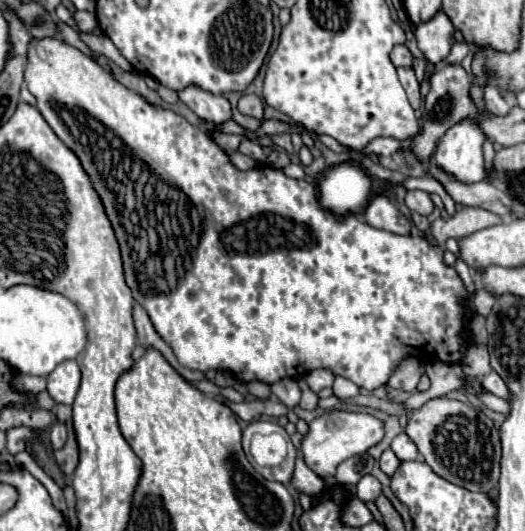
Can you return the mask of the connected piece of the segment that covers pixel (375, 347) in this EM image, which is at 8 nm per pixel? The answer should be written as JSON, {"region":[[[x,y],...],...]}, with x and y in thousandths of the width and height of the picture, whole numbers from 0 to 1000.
{"region":[[[112,70],[90,73],[59,73],[51,92],[51,122],[48,122],[48,156],[55,171],[70,186],[70,205],[78,209],[82,224],[105,247],[105,254],[147,288],[154,299],[158,318],[170,326],[177,352],[185,356],[204,409],[219,431],[219,443],[230,461],[234,503],[238,503],[238,529],[253,548],[261,571],[276,578],[288,597],[295,623],[326,650],[330,665],[337,669],[341,684],[356,695],[394,699],[440,699],[455,718],[497,718],[497,721],[524,721],[543,710],[573,714],[596,695],[627,695],[634,706],[650,706],[669,714],[684,729],[710,736],[733,729],[741,710],[752,702],[752,691],[768,684],[775,672],[794,672],[806,684],[878,684],[893,646],[886,642],[886,620],[901,597],[909,597],[909,582],[901,571],[905,552],[893,552],[886,533],[878,529],[867,503],[844,492],[844,469],[836,461],[821,461],[810,446],[787,443],[752,443],[741,435],[714,431],[691,420],[680,405],[638,405],[611,390],[608,367],[600,348],[577,337],[554,337],[539,330],[535,318],[520,318],[512,311],[486,315],[478,322],[455,322],[440,315],[429,284],[410,273],[410,266],[387,250],[383,243],[360,235],[345,217],[333,217],[322,205],[303,205],[284,198],[269,179],[242,168],[227,153],[208,141],[200,126],[192,126],[177,107],[154,100],[139,85],[124,81]]]}

